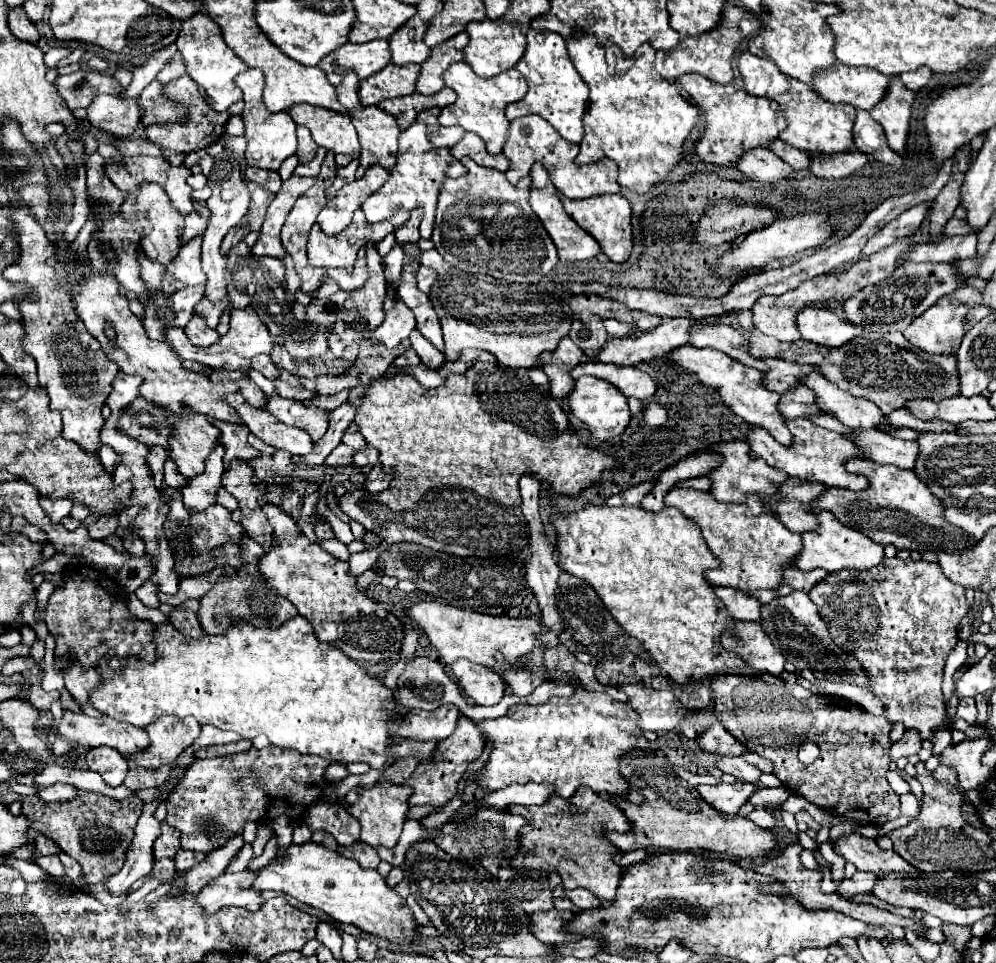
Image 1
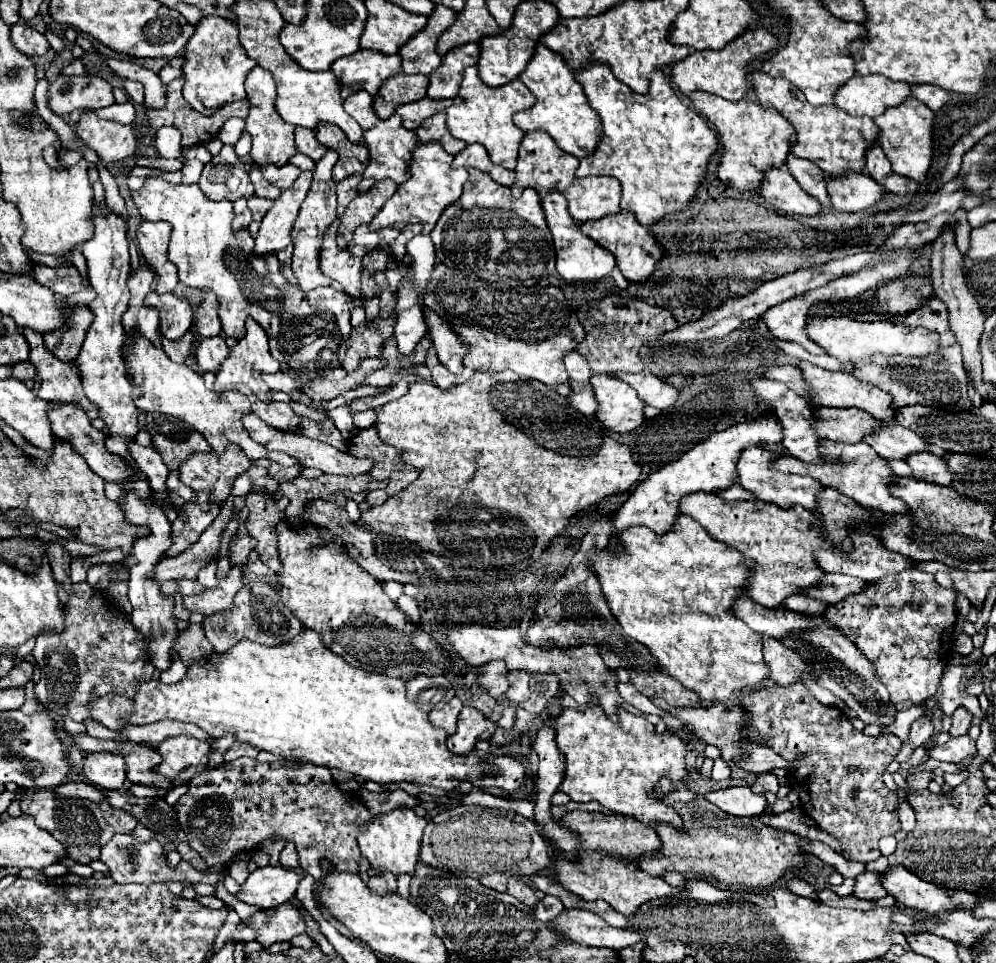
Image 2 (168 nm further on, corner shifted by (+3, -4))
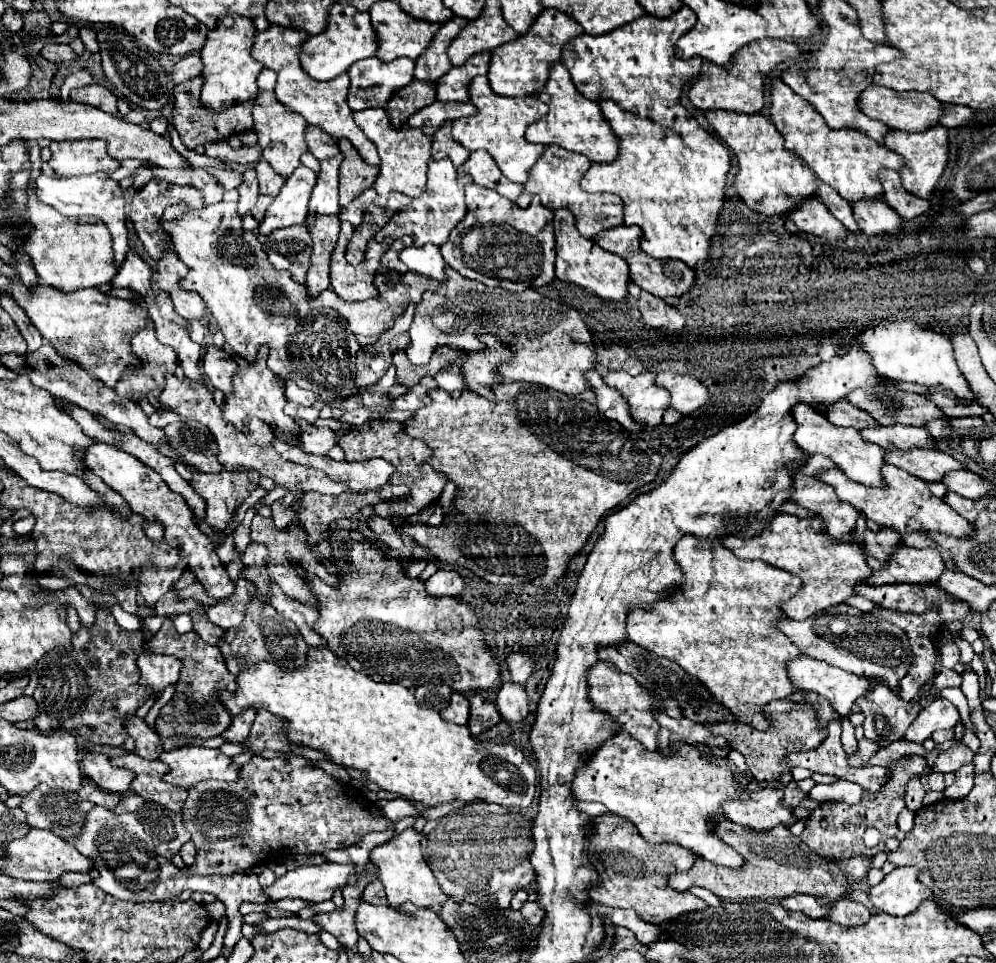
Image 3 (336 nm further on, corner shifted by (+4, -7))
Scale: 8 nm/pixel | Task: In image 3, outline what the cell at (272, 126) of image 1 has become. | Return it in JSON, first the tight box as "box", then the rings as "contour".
{"box":[254,69,308,177],"contour":[[[264,69],[258,75],[258,97],[254,103],[254,131],[258,135],[258,145],[262,147],[262,157],[272,165],[276,173],[282,177],[290,177],[296,167],[300,167],[300,155],[306,153],[304,131],[308,123],[298,115],[288,111],[274,95],[276,73],[272,69]]]}

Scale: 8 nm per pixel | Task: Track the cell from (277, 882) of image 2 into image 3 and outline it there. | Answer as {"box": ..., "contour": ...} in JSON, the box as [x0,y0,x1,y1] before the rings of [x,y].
{"box":[266,863,356,903],"contour":[[[322,863],[316,867],[300,867],[288,871],[284,877],[276,879],[272,887],[266,887],[270,901],[280,901],[286,897],[300,897],[312,903],[332,899],[336,889],[344,889],[348,879],[356,875],[352,863]]]}

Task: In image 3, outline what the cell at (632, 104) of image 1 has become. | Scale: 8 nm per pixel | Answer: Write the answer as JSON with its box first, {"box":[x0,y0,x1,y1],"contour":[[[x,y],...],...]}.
{"box":[580,101,732,269],"contour":[[[600,101],[600,109],[602,109],[604,117],[608,117],[608,121],[610,121],[614,133],[618,135],[620,153],[618,153],[616,161],[612,161],[612,163],[592,163],[592,167],[588,169],[588,173],[584,175],[584,179],[582,179],[580,185],[582,185],[584,191],[588,191],[588,193],[614,193],[614,195],[622,197],[622,201],[624,201],[624,225],[638,225],[638,227],[642,229],[640,247],[644,249],[644,253],[648,253],[648,255],[654,257],[654,259],[678,259],[678,261],[686,263],[688,267],[696,269],[696,267],[700,267],[700,265],[704,265],[704,263],[710,261],[708,249],[710,249],[710,241],[712,241],[712,237],[714,237],[714,233],[716,233],[716,227],[718,227],[718,215],[720,215],[722,205],[724,205],[724,201],[726,201],[726,191],[724,191],[724,189],[726,189],[726,177],[728,177],[728,171],[730,171],[732,165],[730,165],[728,149],[726,149],[714,135],[710,135],[708,131],[704,131],[704,129],[696,123],[696,119],[686,117],[684,113],[680,115],[678,107],[682,107],[682,105],[674,105],[674,109],[676,109],[676,127],[666,127],[666,125],[656,125],[656,121],[642,119],[642,117],[632,115],[632,113],[626,113],[626,111],[618,109],[618,105],[614,105],[612,101]]]}

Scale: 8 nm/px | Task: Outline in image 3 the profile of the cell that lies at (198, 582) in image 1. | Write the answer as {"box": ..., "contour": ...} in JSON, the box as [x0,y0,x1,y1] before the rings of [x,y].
{"box":[206,581,250,629],"contour":[[[238,581],[236,583],[236,591],[230,599],[218,601],[216,605],[208,607],[206,613],[212,619],[214,625],[222,627],[222,629],[232,629],[232,627],[240,627],[246,615],[246,607],[250,603],[248,597],[248,583],[246,581]]]}

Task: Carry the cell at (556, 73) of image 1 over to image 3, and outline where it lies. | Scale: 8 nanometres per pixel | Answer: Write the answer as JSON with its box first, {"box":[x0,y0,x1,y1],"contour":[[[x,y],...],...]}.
{"box":[526,63,618,163],"contour":[[[562,63],[552,65],[550,77],[544,85],[544,89],[538,95],[540,101],[548,105],[548,113],[534,125],[526,129],[526,139],[530,143],[542,143],[542,145],[558,145],[562,149],[582,153],[592,163],[608,163],[614,161],[618,153],[618,141],[616,133],[612,133],[612,127],[608,125],[608,119],[602,115],[596,101],[588,101],[576,85],[572,85],[572,77],[568,69]]]}

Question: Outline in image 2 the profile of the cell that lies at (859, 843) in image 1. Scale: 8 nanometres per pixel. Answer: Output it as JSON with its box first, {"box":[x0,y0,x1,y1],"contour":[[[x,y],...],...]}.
{"box":[881,864,975,914],"contour":[[[901,864],[889,866],[885,872],[881,872],[881,886],[905,908],[927,910],[929,914],[951,910],[957,904],[975,904],[975,896],[971,892],[949,890],[933,882],[925,882]]]}

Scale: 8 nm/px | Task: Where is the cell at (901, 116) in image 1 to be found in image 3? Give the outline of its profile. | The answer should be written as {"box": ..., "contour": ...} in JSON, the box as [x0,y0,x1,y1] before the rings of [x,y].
{"box":[886,125,948,199],"contour":[[[938,125],[938,127],[932,127],[924,133],[892,131],[886,137],[886,145],[888,145],[888,149],[896,151],[898,155],[902,155],[906,159],[906,165],[900,171],[900,179],[902,179],[904,189],[916,197],[930,199],[934,195],[936,183],[938,183],[938,179],[940,179],[940,175],[948,163],[948,129]]]}

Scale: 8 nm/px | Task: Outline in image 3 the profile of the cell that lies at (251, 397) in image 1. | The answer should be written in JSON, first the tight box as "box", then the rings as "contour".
{"box":[300,427,338,455],"contour":[[[310,427],[308,431],[304,431],[300,437],[300,447],[306,451],[306,453],[312,453],[312,455],[326,455],[336,443],[338,443],[338,437],[332,429],[328,427]]]}

